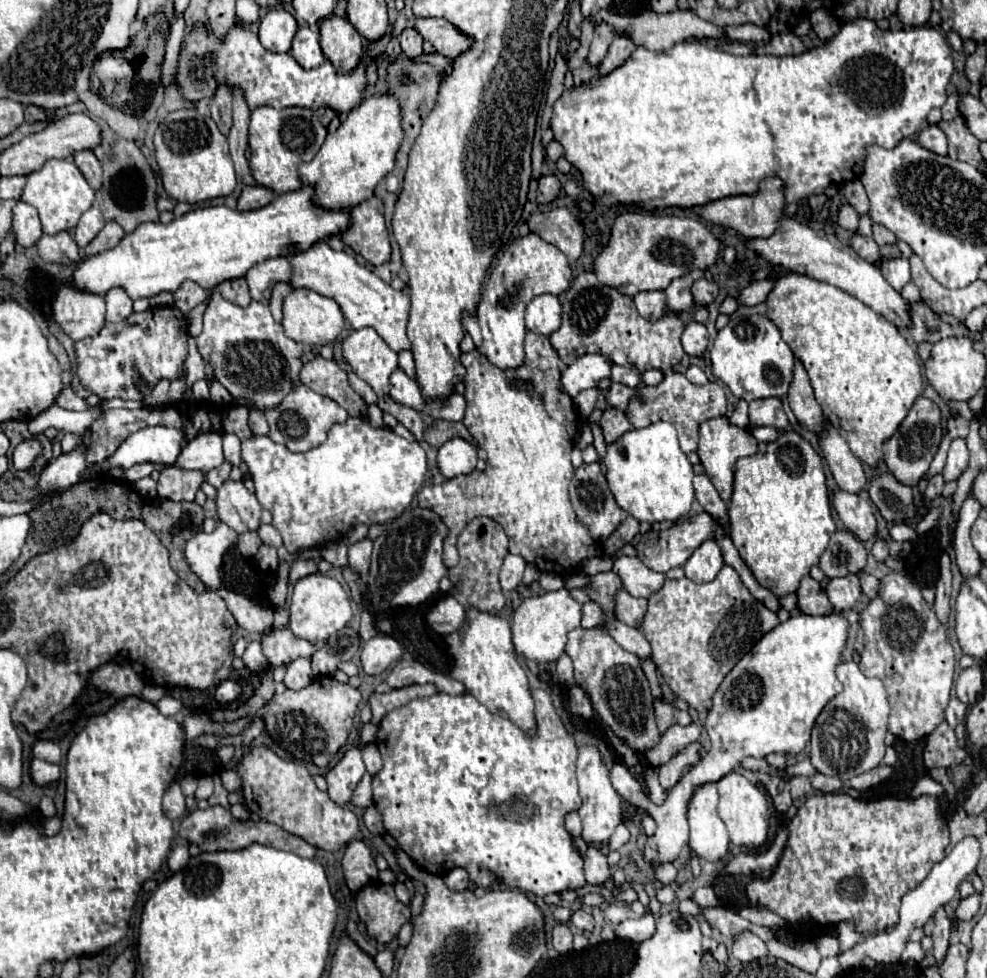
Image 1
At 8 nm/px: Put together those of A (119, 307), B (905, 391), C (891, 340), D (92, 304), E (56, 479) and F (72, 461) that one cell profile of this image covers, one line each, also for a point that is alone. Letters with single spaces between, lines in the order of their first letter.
A
B C
D
E F

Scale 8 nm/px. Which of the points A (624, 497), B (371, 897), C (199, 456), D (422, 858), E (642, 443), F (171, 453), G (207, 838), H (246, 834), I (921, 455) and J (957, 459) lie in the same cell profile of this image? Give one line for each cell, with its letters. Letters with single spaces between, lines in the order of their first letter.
A E
B
C
D
F
G H
I
J

